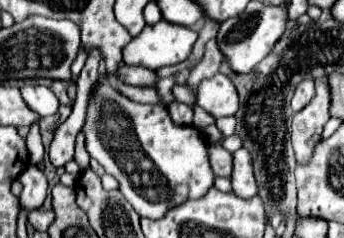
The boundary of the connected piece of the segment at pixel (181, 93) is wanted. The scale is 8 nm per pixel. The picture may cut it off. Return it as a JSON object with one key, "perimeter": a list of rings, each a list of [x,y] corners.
{"perimeter":[[[175,85],[175,87],[173,87],[173,95],[177,97],[177,101],[181,101],[181,103],[187,103],[187,105],[193,105],[193,101],[195,101],[195,95],[193,95],[193,91],[191,91],[189,87]]]}

